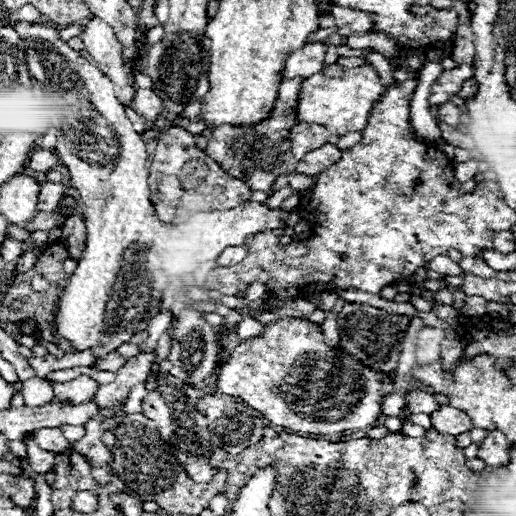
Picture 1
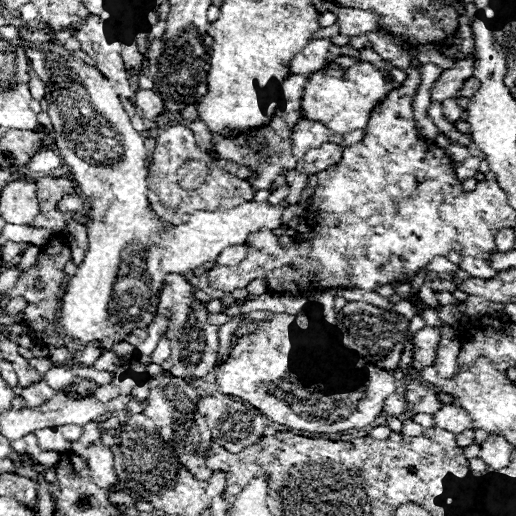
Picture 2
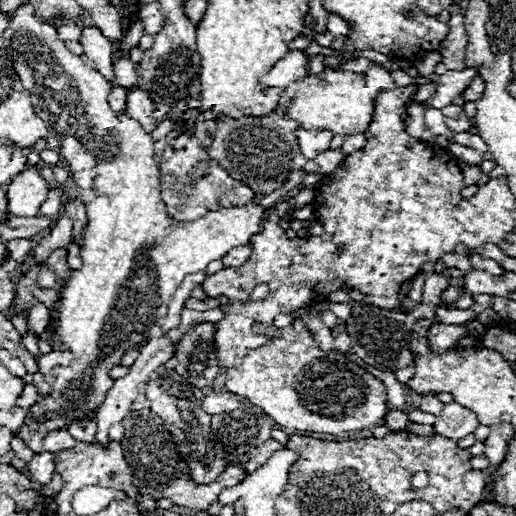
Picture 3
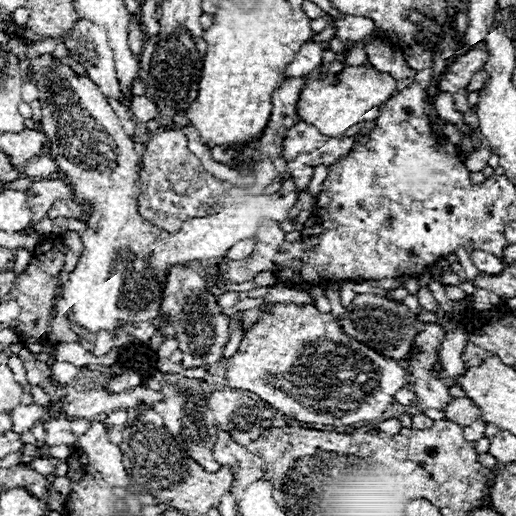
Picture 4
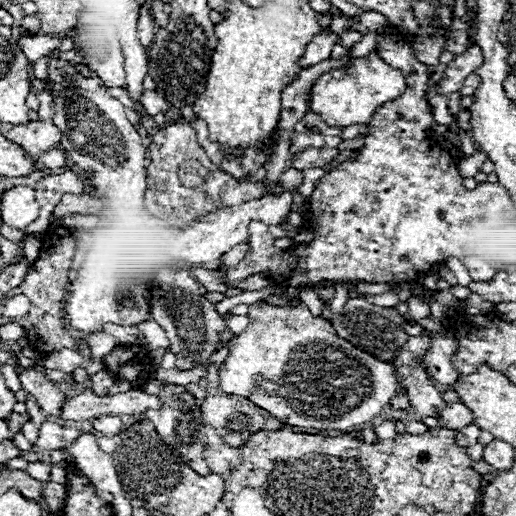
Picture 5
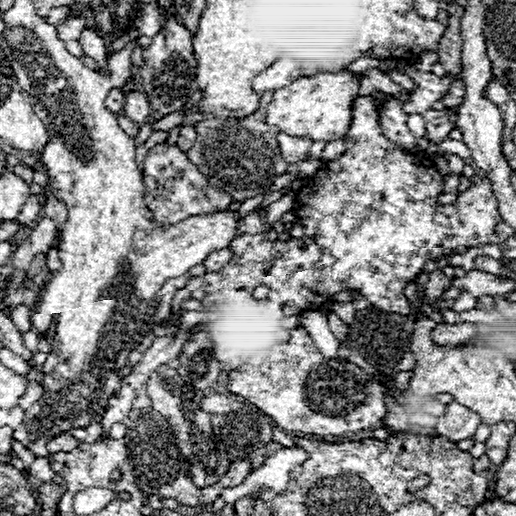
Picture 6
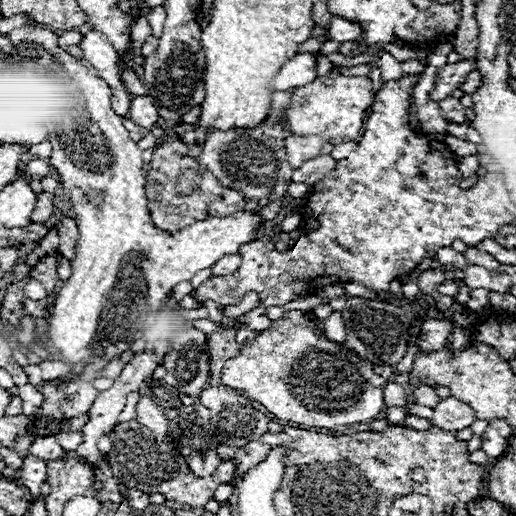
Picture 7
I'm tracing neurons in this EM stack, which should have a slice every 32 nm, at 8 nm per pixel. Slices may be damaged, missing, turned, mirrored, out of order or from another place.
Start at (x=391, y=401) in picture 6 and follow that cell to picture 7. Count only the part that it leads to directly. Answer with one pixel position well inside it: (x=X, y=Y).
(x=395, y=416)

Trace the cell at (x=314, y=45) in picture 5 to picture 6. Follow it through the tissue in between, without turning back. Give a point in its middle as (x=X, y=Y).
(x=288, y=69)

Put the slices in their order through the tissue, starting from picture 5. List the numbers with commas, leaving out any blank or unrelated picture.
5, 4, 2, 1, 7, 3, 6

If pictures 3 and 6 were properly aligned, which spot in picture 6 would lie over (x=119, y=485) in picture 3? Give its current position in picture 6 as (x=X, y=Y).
(x=122, y=485)

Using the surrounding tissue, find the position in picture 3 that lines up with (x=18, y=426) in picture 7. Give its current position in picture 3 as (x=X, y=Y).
(x=30, y=416)

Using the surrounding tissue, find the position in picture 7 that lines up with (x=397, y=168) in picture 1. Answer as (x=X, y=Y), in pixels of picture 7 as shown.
(x=401, y=160)

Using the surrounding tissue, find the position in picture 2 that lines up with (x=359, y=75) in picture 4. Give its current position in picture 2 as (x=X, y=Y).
(x=367, y=69)

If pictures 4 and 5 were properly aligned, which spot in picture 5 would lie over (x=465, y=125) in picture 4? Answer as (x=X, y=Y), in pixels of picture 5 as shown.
(x=457, y=131)

